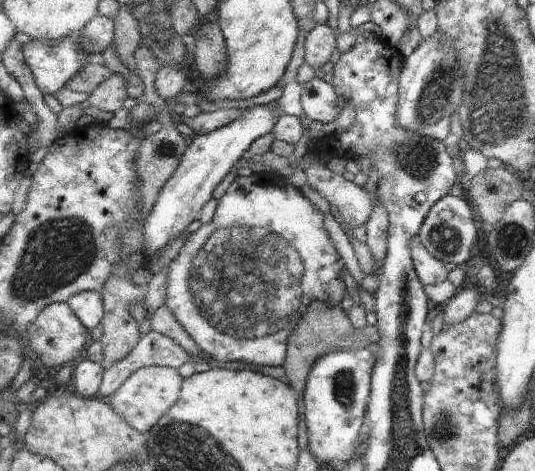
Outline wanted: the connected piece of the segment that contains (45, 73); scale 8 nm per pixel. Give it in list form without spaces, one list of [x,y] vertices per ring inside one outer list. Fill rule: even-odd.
[[[72,35],[52,47],[30,40],[24,45],[25,62],[43,93],[58,96],[66,82],[86,63],[86,53],[78,49],[78,35]]]

